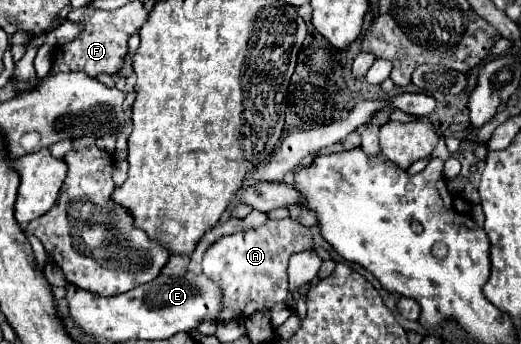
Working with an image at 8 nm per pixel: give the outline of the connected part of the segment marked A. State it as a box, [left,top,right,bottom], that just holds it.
[202,218,312,320]

